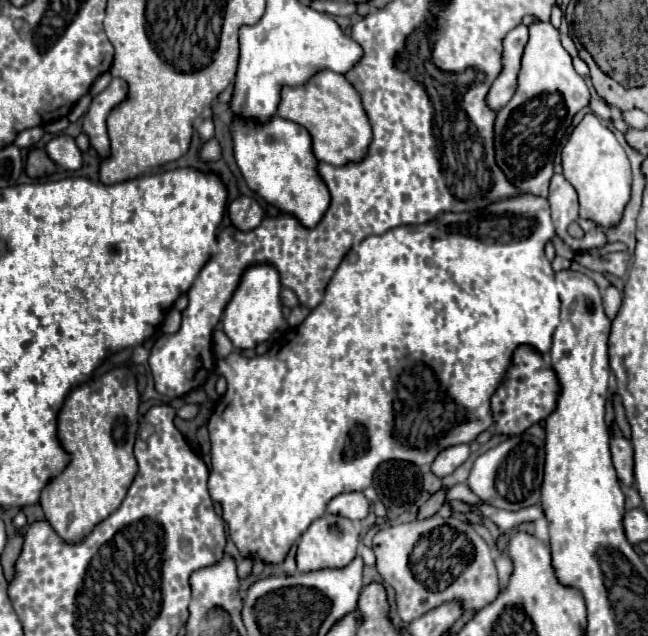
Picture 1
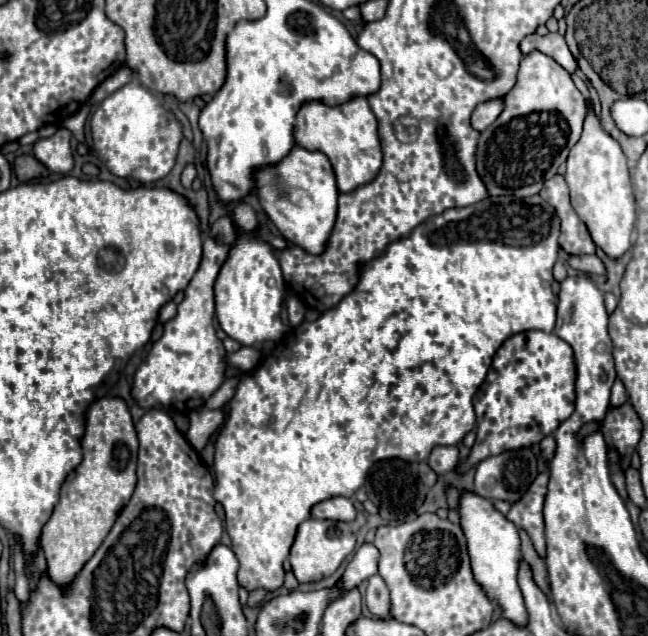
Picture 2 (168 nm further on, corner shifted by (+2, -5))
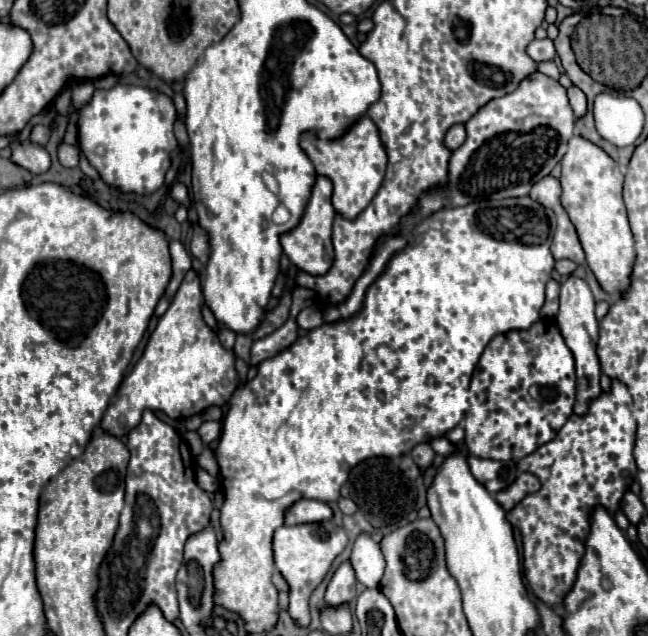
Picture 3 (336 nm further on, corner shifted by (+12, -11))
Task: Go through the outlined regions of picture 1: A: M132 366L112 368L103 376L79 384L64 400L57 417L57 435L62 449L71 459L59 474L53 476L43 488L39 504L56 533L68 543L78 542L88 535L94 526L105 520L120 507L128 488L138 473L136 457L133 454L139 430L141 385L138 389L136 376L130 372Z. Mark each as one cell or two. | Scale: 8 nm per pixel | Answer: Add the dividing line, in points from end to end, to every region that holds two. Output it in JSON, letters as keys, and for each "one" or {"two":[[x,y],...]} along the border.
{"A":"one"}

